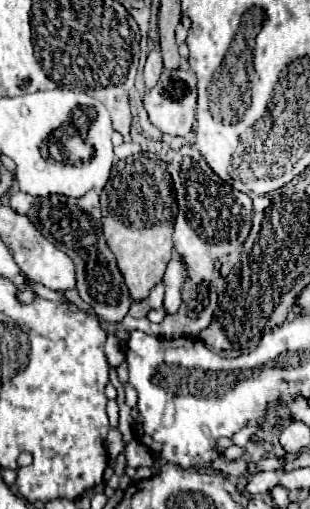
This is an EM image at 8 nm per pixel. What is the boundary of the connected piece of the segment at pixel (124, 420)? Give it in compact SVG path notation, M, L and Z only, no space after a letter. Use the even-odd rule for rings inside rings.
M111 368L111 384L117 388L117 404L119 404L119 423L117 428L123 436L123 442L129 444L133 440L133 422L131 422L131 408L125 406L125 392L123 384L117 380L117 370Z

